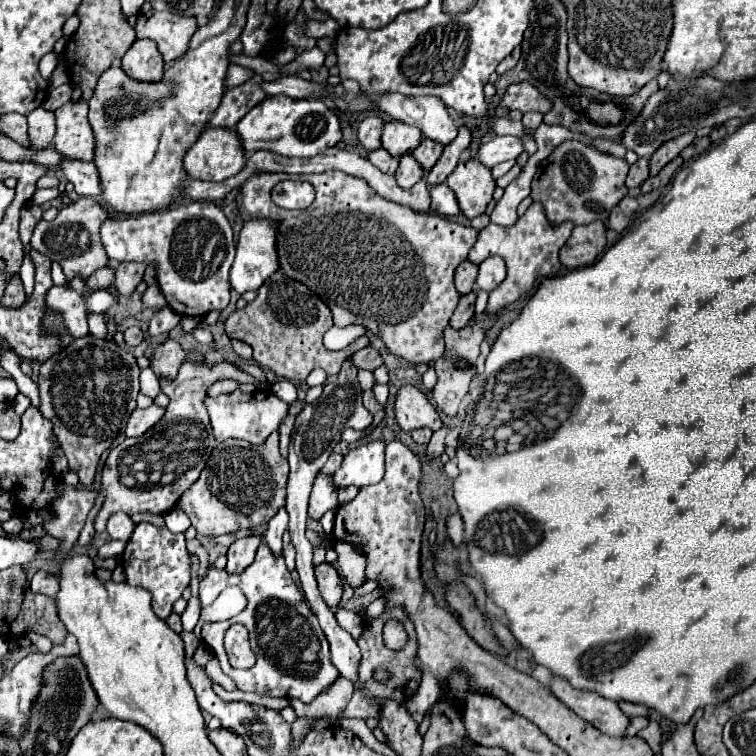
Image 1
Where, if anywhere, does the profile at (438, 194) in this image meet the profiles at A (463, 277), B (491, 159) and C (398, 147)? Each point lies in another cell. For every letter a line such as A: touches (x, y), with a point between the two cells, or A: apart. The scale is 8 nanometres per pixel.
A: apart
B: apart
C: apart

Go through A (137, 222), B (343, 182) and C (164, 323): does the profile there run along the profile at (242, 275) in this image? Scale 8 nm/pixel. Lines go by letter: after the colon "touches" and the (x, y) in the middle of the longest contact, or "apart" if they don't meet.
A: touches (229, 272)
B: touches (277, 233)
C: apart

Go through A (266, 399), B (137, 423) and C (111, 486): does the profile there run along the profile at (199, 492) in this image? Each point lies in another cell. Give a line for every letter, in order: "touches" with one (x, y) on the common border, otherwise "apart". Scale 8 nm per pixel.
A: touches (246, 440)
B: apart
C: touches (198, 476)

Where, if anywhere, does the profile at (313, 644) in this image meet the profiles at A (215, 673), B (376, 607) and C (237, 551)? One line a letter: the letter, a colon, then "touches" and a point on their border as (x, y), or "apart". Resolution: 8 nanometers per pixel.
A: touches (224, 671)
B: apart
C: touches (247, 565)

